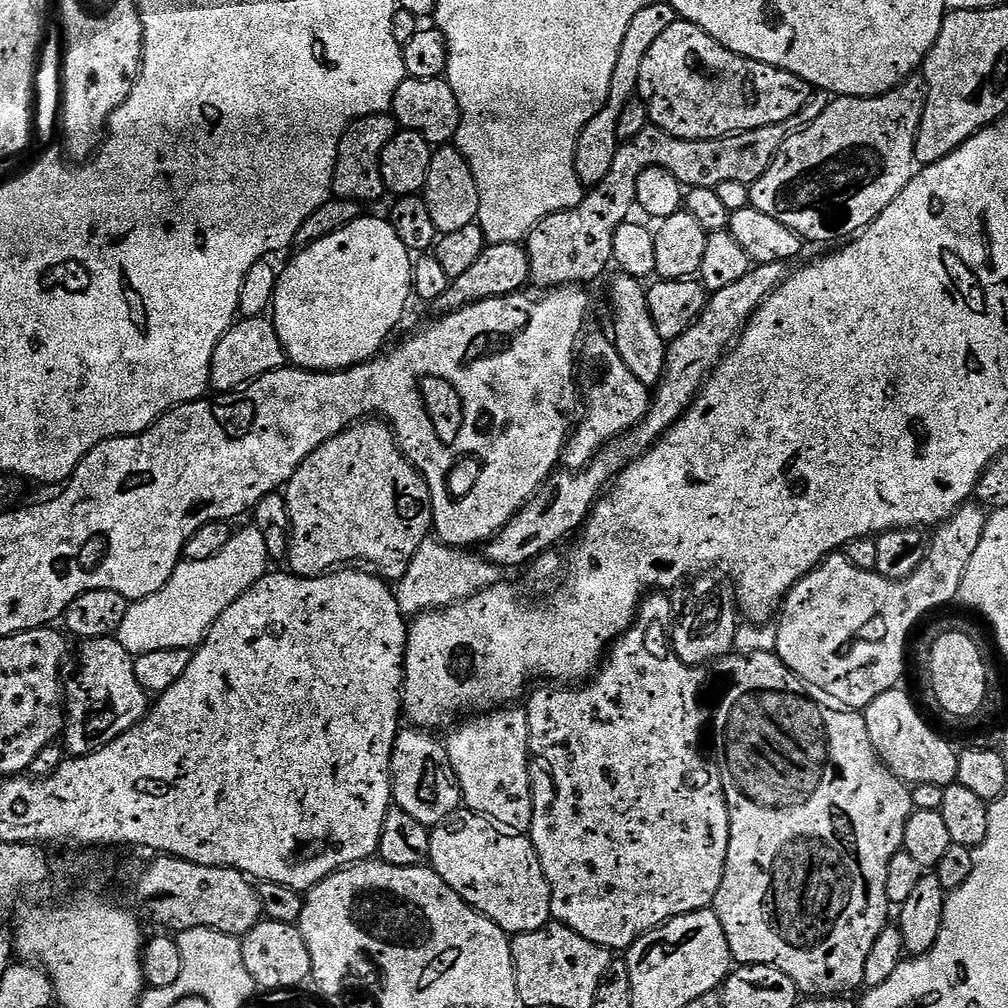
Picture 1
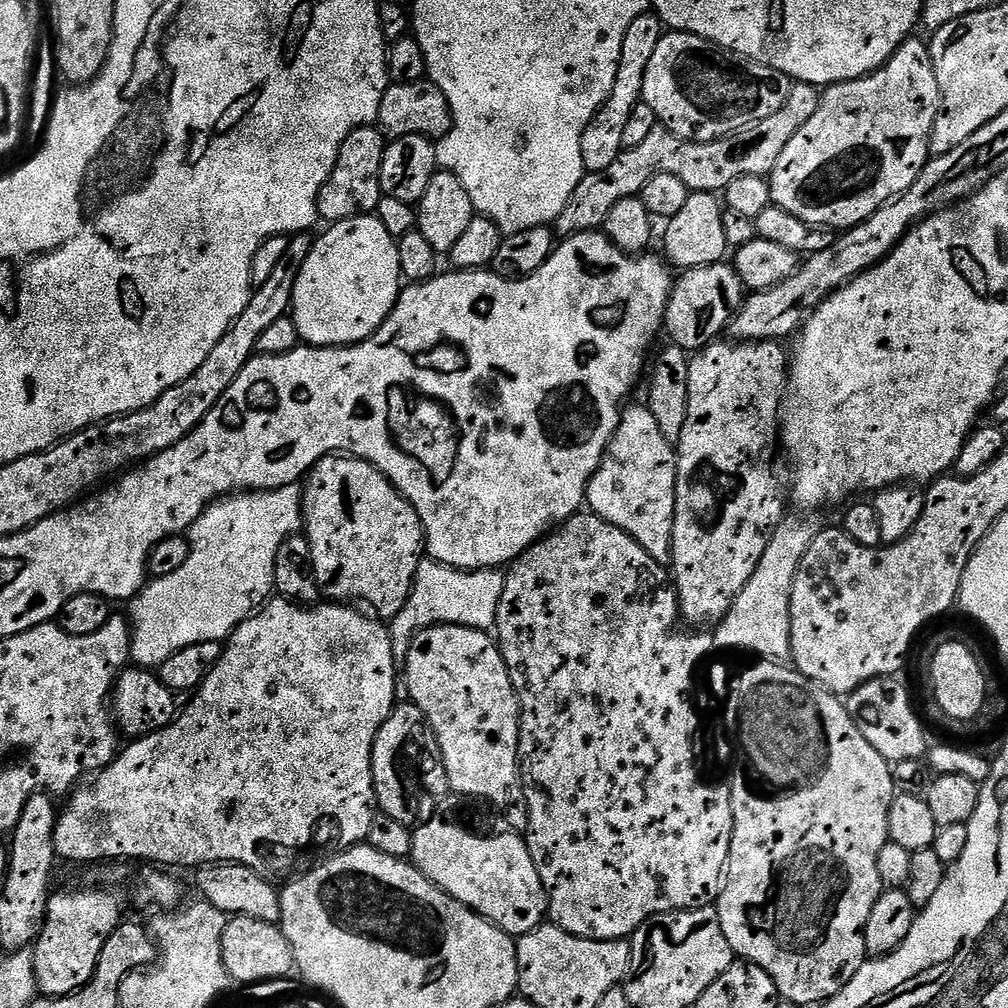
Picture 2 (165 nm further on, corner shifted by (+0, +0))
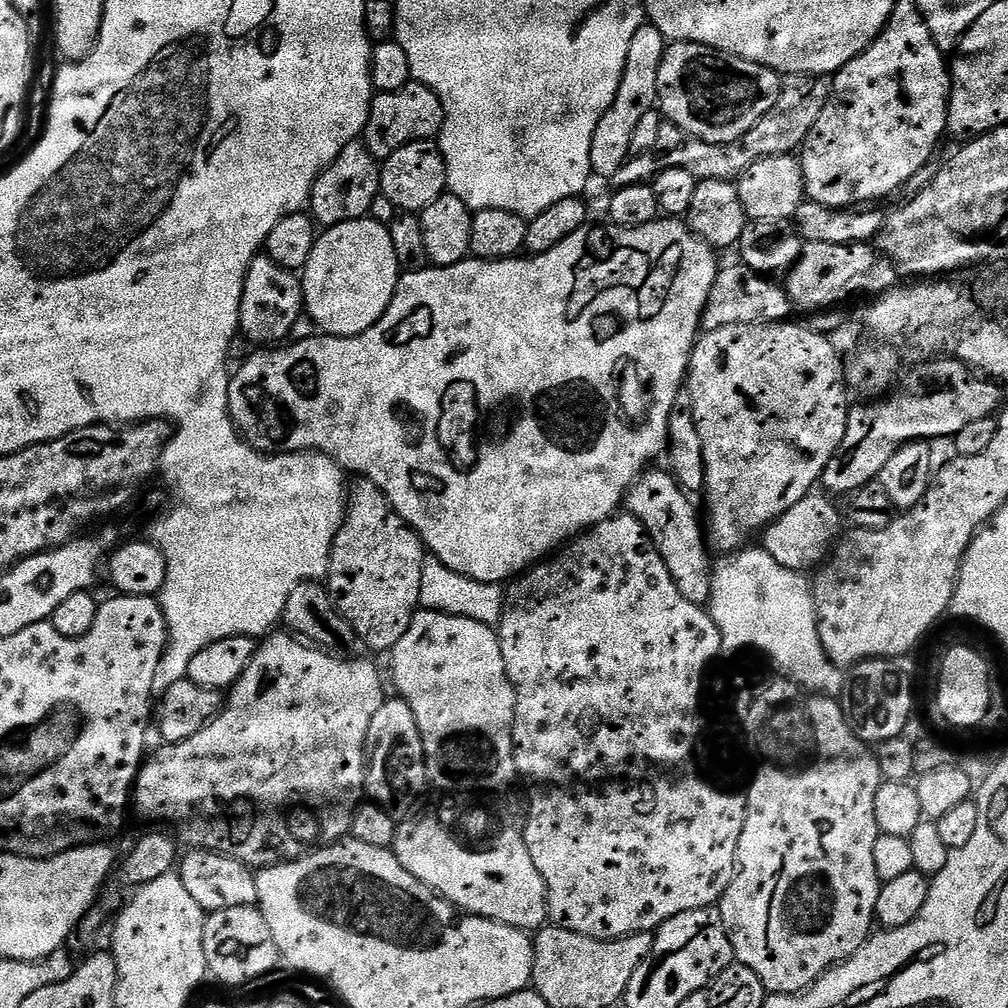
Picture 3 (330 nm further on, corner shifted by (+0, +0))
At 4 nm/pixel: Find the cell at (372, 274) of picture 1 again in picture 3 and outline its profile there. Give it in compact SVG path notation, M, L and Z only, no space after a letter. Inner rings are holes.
M365 218L324 228L302 269L304 307L317 329L329 336L360 336L386 314L402 273L388 225Z

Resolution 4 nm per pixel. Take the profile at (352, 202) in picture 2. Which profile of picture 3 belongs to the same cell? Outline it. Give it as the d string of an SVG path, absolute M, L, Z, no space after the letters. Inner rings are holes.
M363 142L346 146L338 158L319 176L312 187L310 215L317 225L333 228L342 222L365 219L372 211L374 198L380 191L381 161L374 159Z

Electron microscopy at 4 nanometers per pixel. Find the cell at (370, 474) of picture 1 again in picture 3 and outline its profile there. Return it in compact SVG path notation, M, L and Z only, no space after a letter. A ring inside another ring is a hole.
M363 478L355 481L357 484L351 485L350 491L346 496L346 507L344 510L344 521L342 526L338 530L336 535L336 541L332 547L332 564L328 568L328 575L326 577L326 587L328 593L331 594L333 602L336 604L337 610L340 615L344 617L346 622L350 622L350 626L354 629L357 637L361 641L364 640L373 648L376 652L387 653L389 650L395 648L396 643L402 638L402 634L406 634L406 630L410 630L410 622L413 616L416 615L418 609L421 607L422 601L420 598L420 591L426 587L426 581L424 579L424 569L426 567L426 549L420 539L417 536L415 530L411 528L407 522L397 512L393 512L392 505L388 503L388 500L384 496L384 492L374 483L373 480L366 480Z

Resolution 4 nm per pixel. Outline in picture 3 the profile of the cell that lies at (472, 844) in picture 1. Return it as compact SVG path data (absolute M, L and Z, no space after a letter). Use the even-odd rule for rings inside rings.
M408 818L397 823L391 849L414 878L462 912L525 930L539 930L549 919L546 882L538 874L538 866L534 866L526 844L520 844L520 836L504 836L492 852L464 852L436 820L420 824L416 836L412 836L412 819Z

